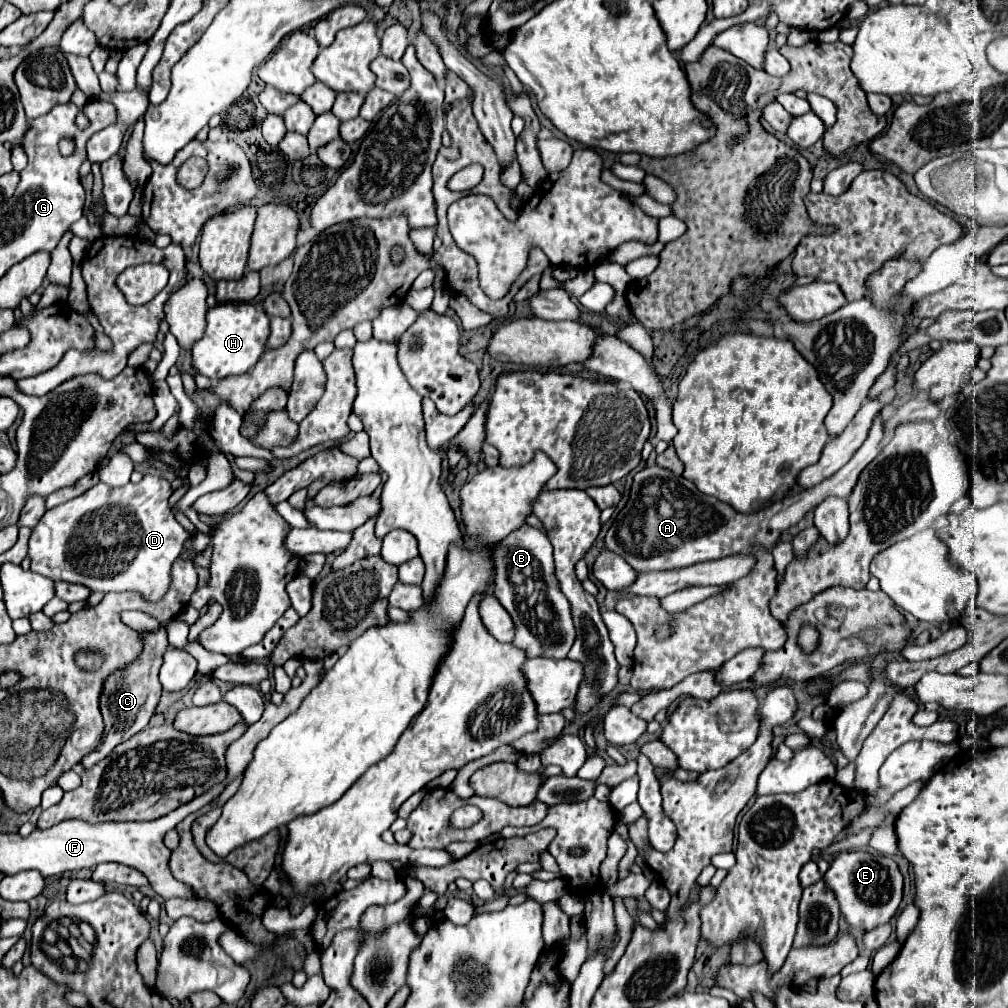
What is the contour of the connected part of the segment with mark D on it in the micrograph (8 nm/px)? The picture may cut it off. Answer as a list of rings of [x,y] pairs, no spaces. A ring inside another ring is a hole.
[[[147,474],[139,484],[109,488],[99,482],[85,494],[59,504],[43,514],[29,538],[31,570],[51,580],[83,584],[93,592],[137,592],[147,602],[159,602],[171,584],[171,566],[181,556],[185,540],[191,532],[185,530],[173,516],[167,500],[171,496],[169,482],[159,474]]]

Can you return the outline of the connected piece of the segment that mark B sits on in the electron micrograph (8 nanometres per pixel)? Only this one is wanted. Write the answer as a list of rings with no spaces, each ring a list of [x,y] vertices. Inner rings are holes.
[[[523,524],[517,532],[505,536],[497,548],[489,548],[489,552],[495,570],[495,596],[511,614],[517,628],[515,646],[523,648],[529,658],[567,658],[575,640],[575,626],[569,602],[561,594],[555,578],[553,548],[547,536],[539,528]]]

